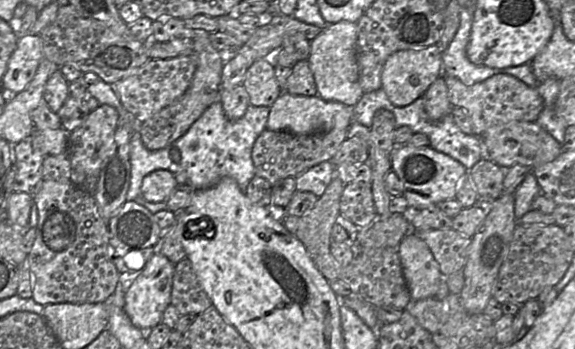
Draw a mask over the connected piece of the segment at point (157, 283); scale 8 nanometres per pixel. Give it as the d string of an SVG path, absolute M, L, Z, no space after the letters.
M158 252L151 256L142 270L120 274L119 281L125 291L124 311L135 327L145 332L161 323L162 313L170 304L174 269L175 264Z

